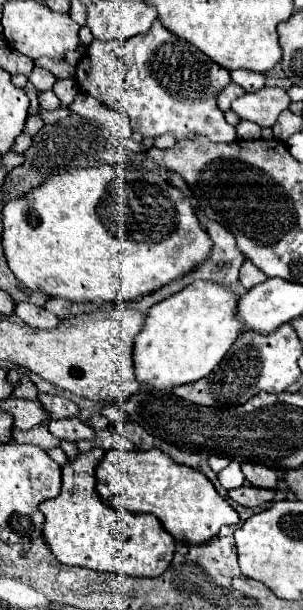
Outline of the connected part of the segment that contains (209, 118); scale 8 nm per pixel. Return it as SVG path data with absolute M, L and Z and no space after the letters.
M159 20L153 22L149 32L133 36L125 42L93 40L77 64L75 82L83 92L97 98L103 106L129 114L133 130L139 130L143 136L157 138L161 134L173 134L177 140L185 140L191 134L203 134L211 142L233 142L237 138L235 128L227 124L223 112L217 108L217 94L231 82L229 72L187 40L171 34Z

